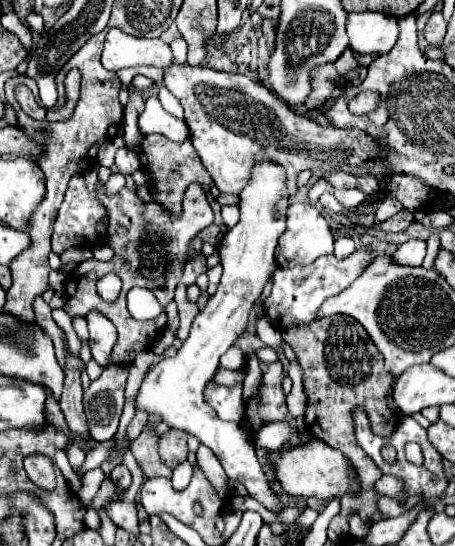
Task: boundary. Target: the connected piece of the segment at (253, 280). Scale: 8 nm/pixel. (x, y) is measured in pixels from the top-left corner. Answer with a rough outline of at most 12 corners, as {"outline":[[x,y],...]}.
{"outline":[[256,161],[220,243],[218,291],[134,407],[198,437],[230,479],[284,507],[240,423],[204,401],[276,269],[284,169]]}

